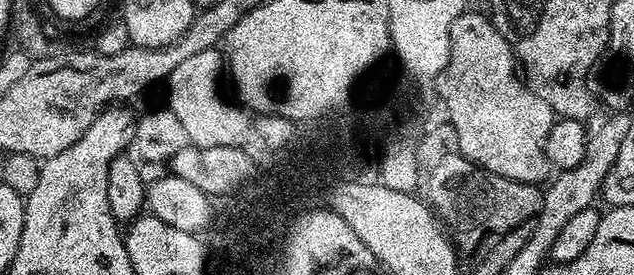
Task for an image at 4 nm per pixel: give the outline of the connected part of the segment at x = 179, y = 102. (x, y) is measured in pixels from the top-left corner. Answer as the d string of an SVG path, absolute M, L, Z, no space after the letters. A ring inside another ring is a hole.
M217 48L200 51L184 59L176 71L164 82L166 88L165 104L180 119L190 144L196 147L236 147L242 137L246 137L246 117L238 109L230 109L230 99L222 94L222 73L224 77L224 57Z

